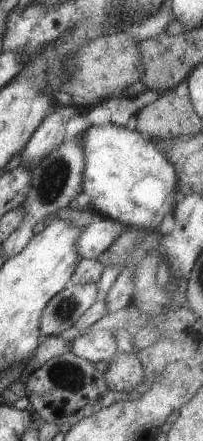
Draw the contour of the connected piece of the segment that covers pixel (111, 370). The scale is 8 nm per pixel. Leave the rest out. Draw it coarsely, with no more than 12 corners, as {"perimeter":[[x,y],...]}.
{"perimeter":[[117,351],[103,377],[120,394],[143,383],[135,354]]}

